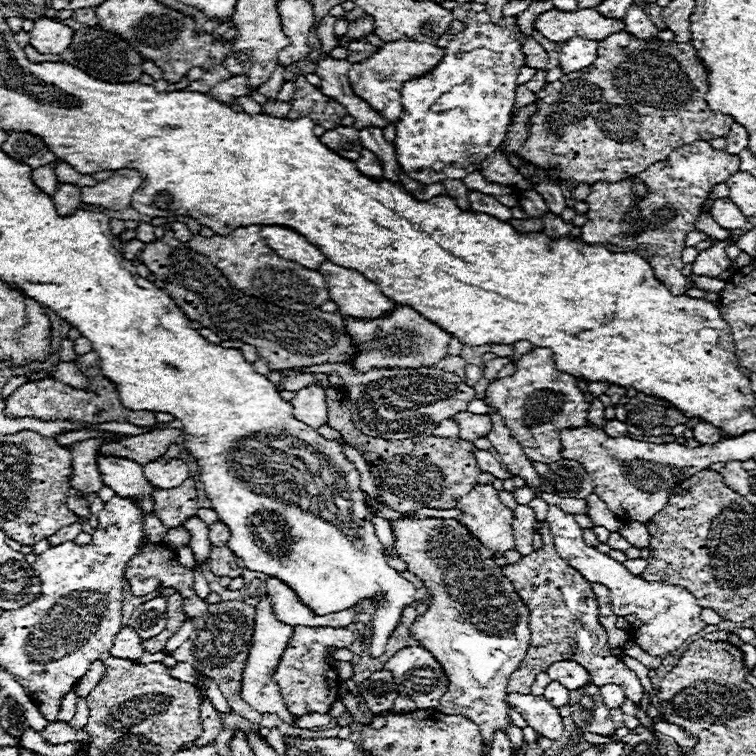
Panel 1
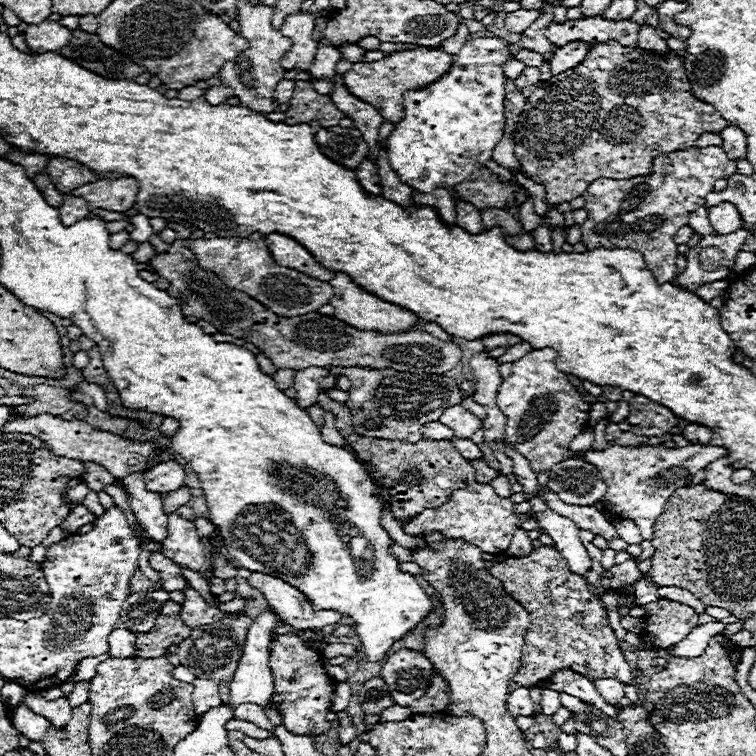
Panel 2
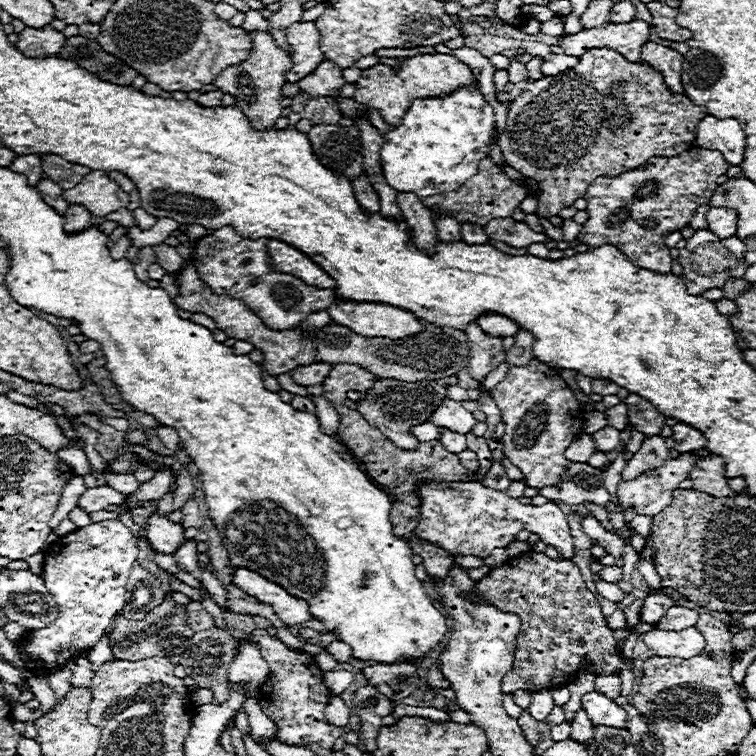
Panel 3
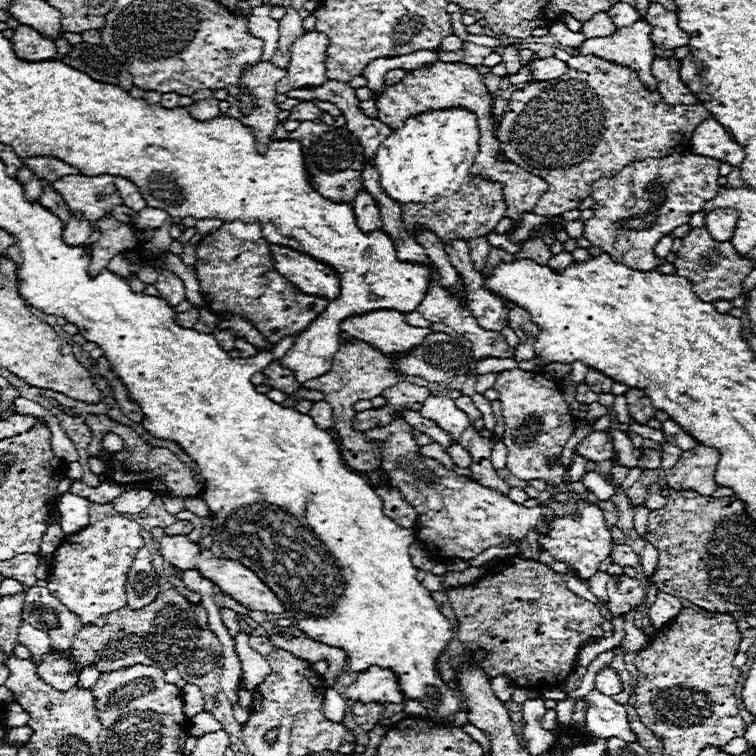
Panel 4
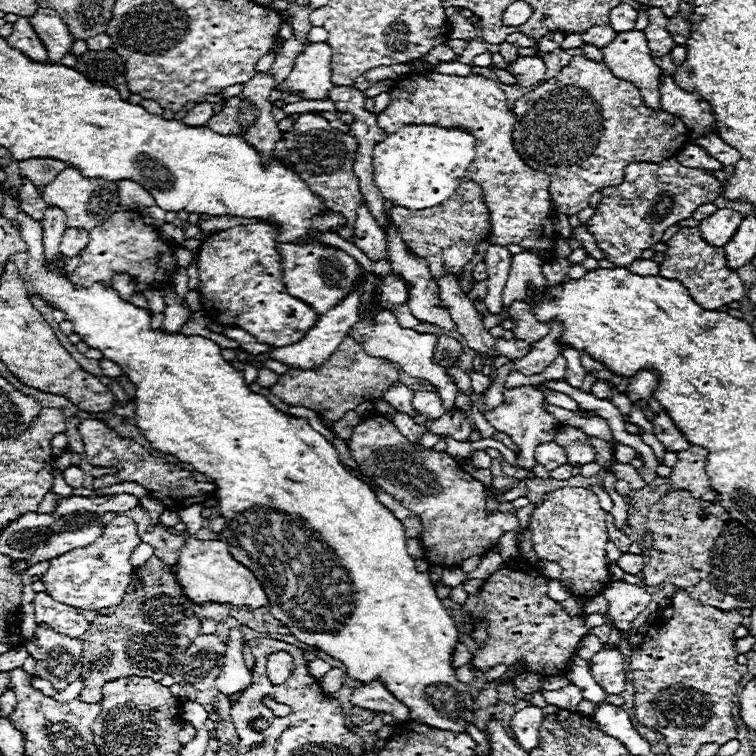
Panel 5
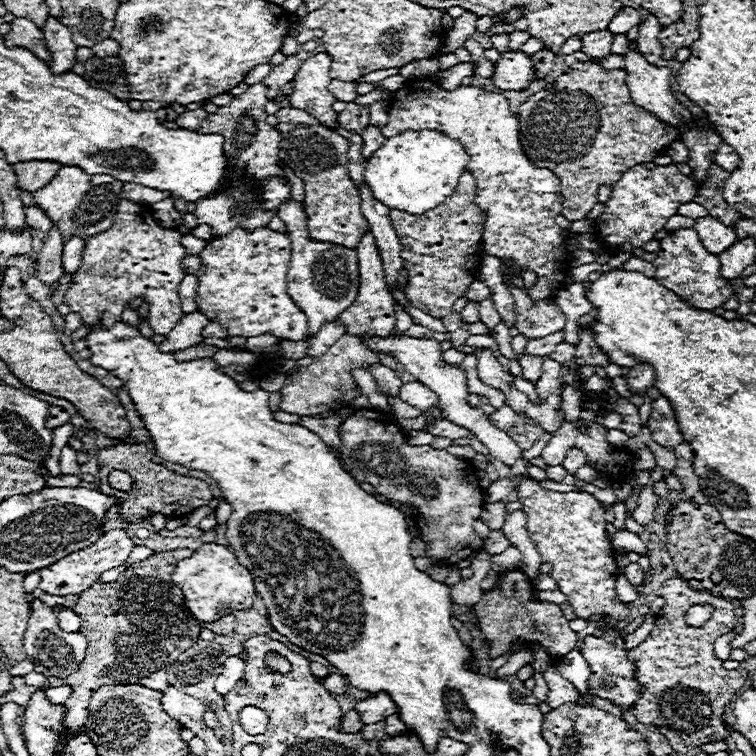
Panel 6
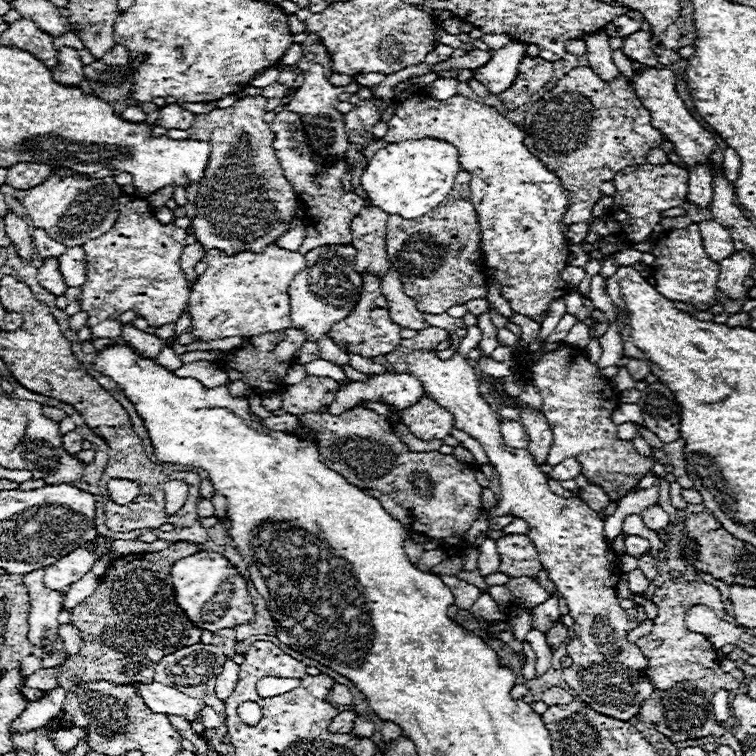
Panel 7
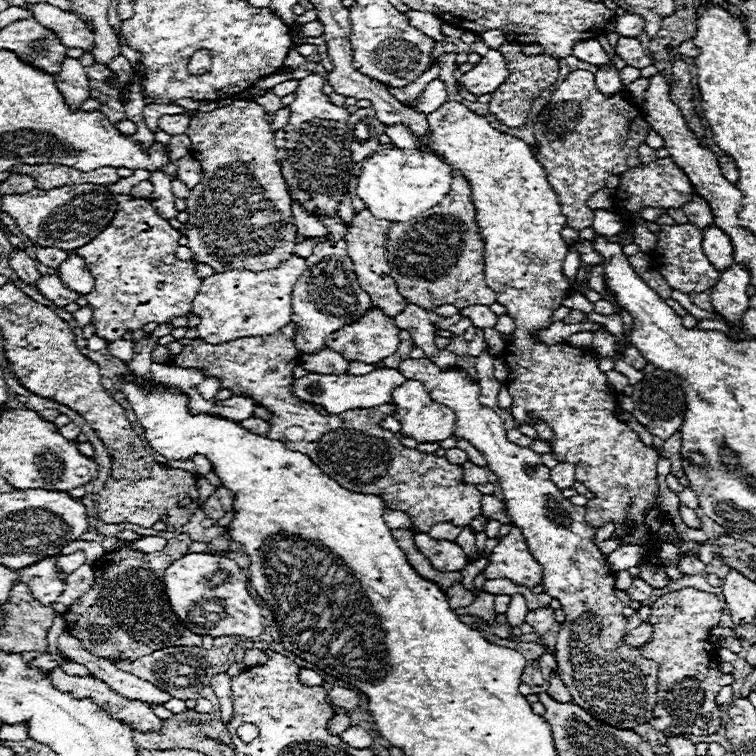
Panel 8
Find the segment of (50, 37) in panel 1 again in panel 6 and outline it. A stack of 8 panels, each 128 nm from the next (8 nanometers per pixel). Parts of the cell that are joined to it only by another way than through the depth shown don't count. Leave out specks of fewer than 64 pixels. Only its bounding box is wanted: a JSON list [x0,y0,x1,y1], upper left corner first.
[4,18,50,64]

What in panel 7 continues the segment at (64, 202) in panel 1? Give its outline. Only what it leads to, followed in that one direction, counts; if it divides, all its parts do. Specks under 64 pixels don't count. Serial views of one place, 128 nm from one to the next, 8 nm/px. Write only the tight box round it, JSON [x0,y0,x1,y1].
[60,246,86,286]

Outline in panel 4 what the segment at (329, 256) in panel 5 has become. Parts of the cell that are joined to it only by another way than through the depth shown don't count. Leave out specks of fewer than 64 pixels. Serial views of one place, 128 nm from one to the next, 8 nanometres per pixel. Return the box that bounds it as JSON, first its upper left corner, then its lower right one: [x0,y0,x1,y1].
[270,244,340,298]

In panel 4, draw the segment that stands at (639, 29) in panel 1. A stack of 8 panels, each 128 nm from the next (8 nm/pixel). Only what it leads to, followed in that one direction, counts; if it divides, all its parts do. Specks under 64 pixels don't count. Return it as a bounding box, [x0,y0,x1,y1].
[652,56,698,106]

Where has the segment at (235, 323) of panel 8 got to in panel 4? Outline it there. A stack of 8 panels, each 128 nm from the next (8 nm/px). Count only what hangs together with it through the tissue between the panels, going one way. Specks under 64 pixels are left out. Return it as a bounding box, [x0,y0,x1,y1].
[196,222,328,342]

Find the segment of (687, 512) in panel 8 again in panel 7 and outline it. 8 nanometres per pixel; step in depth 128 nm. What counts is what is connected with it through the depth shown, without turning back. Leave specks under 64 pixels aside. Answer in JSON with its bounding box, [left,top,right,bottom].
[670,482,687,510]

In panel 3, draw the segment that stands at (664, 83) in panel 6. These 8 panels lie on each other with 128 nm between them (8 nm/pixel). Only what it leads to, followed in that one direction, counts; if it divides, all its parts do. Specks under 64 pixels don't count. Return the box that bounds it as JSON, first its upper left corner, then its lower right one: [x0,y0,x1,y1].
[560,20,650,62]

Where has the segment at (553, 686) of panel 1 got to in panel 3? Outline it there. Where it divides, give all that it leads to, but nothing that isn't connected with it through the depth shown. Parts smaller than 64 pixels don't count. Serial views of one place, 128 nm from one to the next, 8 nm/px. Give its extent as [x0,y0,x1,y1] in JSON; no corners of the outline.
[528,690,554,722]

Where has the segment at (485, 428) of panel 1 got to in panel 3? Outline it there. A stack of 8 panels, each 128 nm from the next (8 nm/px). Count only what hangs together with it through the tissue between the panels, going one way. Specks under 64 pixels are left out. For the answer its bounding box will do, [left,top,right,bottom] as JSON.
[430,400,476,434]

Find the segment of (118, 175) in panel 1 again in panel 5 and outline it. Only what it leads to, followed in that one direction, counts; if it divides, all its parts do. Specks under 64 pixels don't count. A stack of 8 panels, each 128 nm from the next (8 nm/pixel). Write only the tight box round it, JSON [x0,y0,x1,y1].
[40,168,120,230]

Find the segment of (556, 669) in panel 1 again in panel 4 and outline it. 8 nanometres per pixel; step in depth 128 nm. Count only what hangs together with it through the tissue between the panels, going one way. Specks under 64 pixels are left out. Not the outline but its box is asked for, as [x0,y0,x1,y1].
[584,690,636,742]

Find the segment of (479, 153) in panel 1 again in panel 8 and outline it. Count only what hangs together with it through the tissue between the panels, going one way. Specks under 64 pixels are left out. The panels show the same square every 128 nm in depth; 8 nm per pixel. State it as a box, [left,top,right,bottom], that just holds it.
[356,148,452,222]

